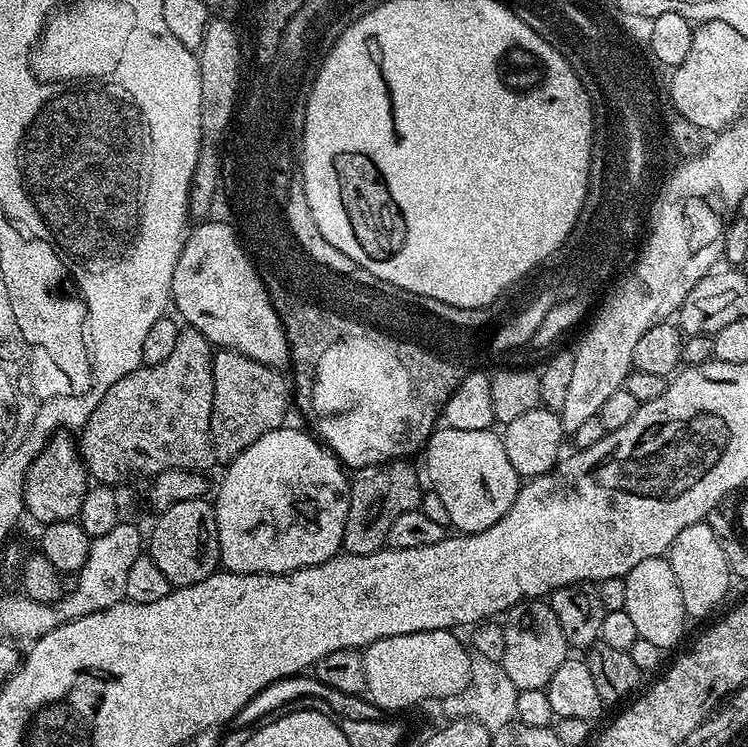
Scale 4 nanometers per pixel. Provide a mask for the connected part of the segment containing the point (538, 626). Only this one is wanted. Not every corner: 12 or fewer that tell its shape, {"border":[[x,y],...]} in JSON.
{"border":[[521,600],[502,665],[521,692],[547,689],[570,649],[551,603]]}

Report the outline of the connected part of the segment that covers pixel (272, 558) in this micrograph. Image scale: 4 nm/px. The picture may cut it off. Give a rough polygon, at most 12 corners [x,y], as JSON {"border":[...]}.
{"border":[[262,434],[214,499],[220,563],[341,551],[350,480],[315,435]]}

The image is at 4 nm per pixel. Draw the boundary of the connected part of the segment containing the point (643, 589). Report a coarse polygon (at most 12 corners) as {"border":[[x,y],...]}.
{"border":[[664,556],[624,577],[641,640],[662,650],[684,636],[682,590]]}

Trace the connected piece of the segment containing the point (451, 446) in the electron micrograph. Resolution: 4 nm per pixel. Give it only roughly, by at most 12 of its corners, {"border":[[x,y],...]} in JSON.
{"border":[[440,426],[423,456],[457,533],[481,532],[520,490],[492,428]]}

